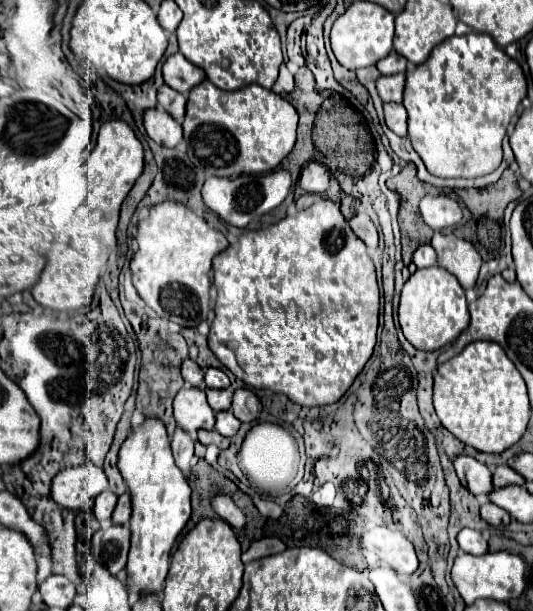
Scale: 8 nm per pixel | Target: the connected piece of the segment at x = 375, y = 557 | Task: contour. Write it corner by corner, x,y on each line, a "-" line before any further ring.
384,527
380,530
363,529
361,535
363,554
369,571
378,567
388,567
398,573
398,577
410,587
408,577
418,567
418,557
414,545
398,531

